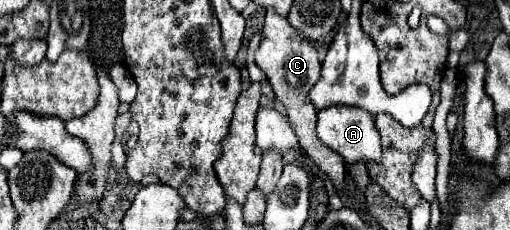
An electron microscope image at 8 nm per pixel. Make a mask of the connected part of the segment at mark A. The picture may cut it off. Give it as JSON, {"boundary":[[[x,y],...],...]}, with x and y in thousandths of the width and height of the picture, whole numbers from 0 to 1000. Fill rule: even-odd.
{"boundary":[[[661,465],[657,474],[629,474],[622,491],[622,596],[657,665],[665,665],[680,709],[700,700],[743,700],[747,691],[747,613],[743,570],[735,552],[735,509],[720,491],[716,474],[680,474]]]}

